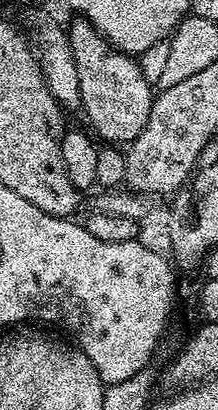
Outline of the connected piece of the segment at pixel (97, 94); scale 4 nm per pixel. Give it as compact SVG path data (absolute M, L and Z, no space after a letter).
M84 20L73 21L67 26L69 46L78 68L81 110L93 125L92 133L98 139L106 138L113 142L109 144L134 142L139 132L147 128L147 116L151 116L155 90L151 85L150 75L148 78L141 71L141 66L137 63L140 61L134 55L114 50L113 45L91 23Z

